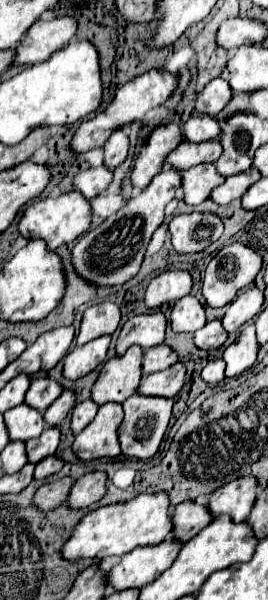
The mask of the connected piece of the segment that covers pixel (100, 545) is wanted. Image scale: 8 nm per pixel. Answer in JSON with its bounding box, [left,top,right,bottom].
[64,491,174,559]

